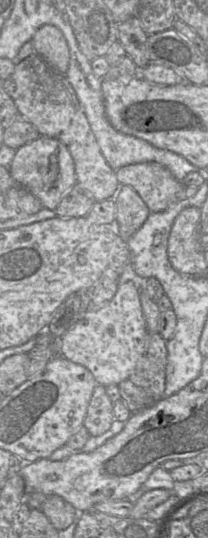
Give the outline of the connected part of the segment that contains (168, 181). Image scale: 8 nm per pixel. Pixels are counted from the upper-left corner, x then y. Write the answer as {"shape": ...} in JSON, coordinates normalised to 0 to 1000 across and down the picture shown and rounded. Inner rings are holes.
{"shape":[[[755,301],[606,307],[563,314],[558,325],[577,346],[630,346],[721,394],[788,392],[885,370],[885,342]]]}

